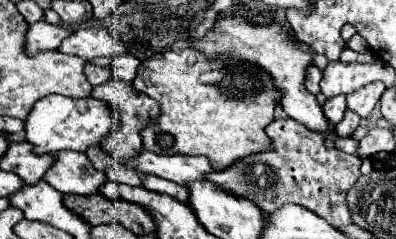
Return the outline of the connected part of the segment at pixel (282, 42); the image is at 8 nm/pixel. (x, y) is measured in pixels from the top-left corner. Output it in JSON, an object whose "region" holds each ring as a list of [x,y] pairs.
{"region":[[[241,17],[217,19],[215,27],[207,33],[207,37],[199,39],[199,41],[193,41],[191,47],[205,53],[207,57],[225,55],[225,57],[237,57],[237,59],[243,59],[243,61],[257,63],[269,75],[273,75],[275,87],[281,89],[281,93],[283,93],[283,97],[281,97],[283,111],[291,119],[299,121],[301,125],[305,125],[307,129],[311,129],[315,133],[321,133],[323,137],[335,135],[335,127],[327,125],[327,117],[323,117],[323,107],[317,103],[317,97],[307,93],[307,89],[303,85],[305,71],[313,61],[311,53],[303,51],[297,43],[293,43],[291,35],[281,31],[279,25],[251,25]]]}

